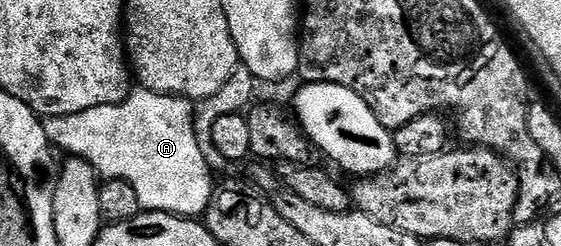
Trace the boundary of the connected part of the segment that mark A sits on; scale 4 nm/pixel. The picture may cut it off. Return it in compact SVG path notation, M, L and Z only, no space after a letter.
M136 87L129 92L128 100L119 105L90 107L61 117L46 117L43 122L46 135L57 150L65 149L65 154L90 163L101 178L130 183L138 191L141 210L173 213L175 217L189 219L199 218L207 211L214 192L212 169L204 154L207 153L205 146L196 138L196 115L189 98Z

